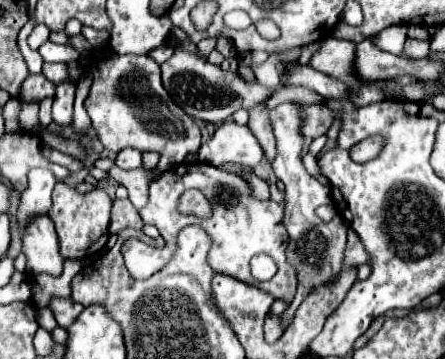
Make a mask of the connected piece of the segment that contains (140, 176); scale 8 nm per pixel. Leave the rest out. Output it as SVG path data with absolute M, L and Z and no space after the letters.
M115 165L115 167L109 171L109 175L111 175L113 179L117 179L121 185L127 187L127 191L129 191L129 201L133 203L135 209L141 209L141 207L147 203L147 199L149 199L149 185L151 185L151 181L153 181L147 169L139 167L139 169L129 169L129 171L125 171L125 169L119 169L119 167Z

